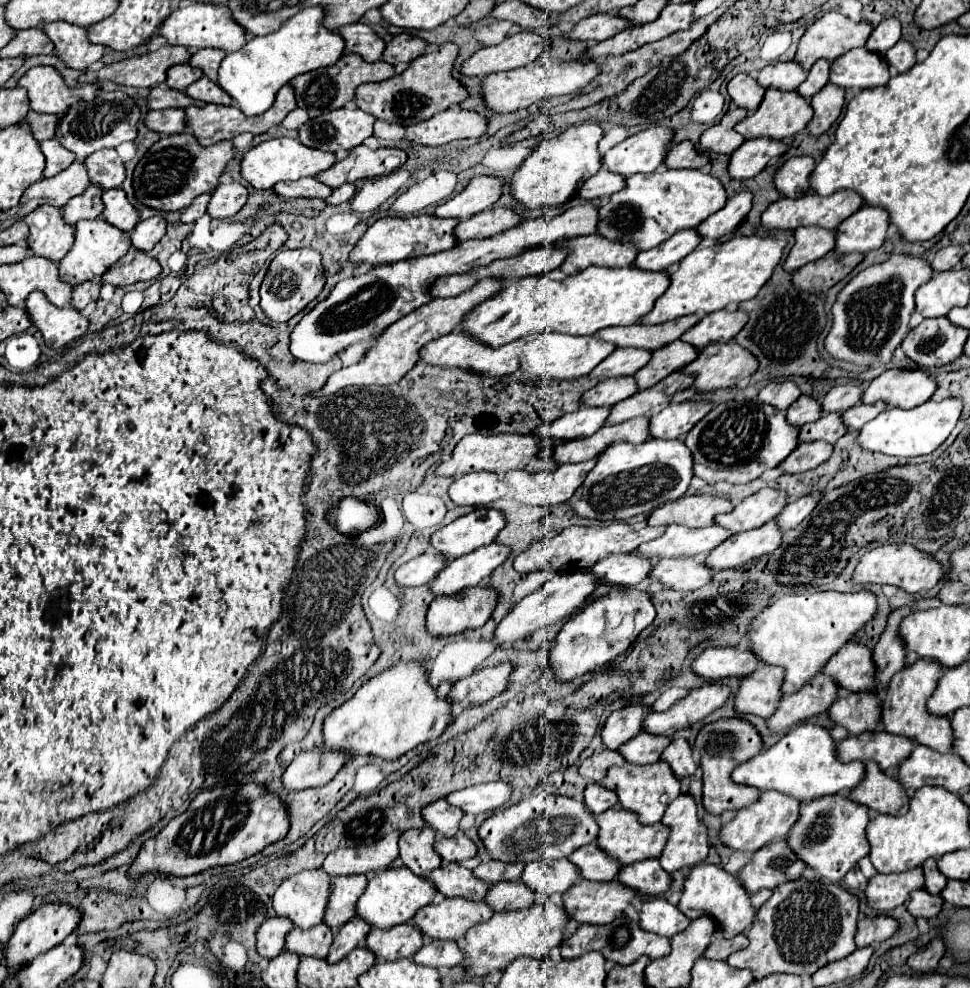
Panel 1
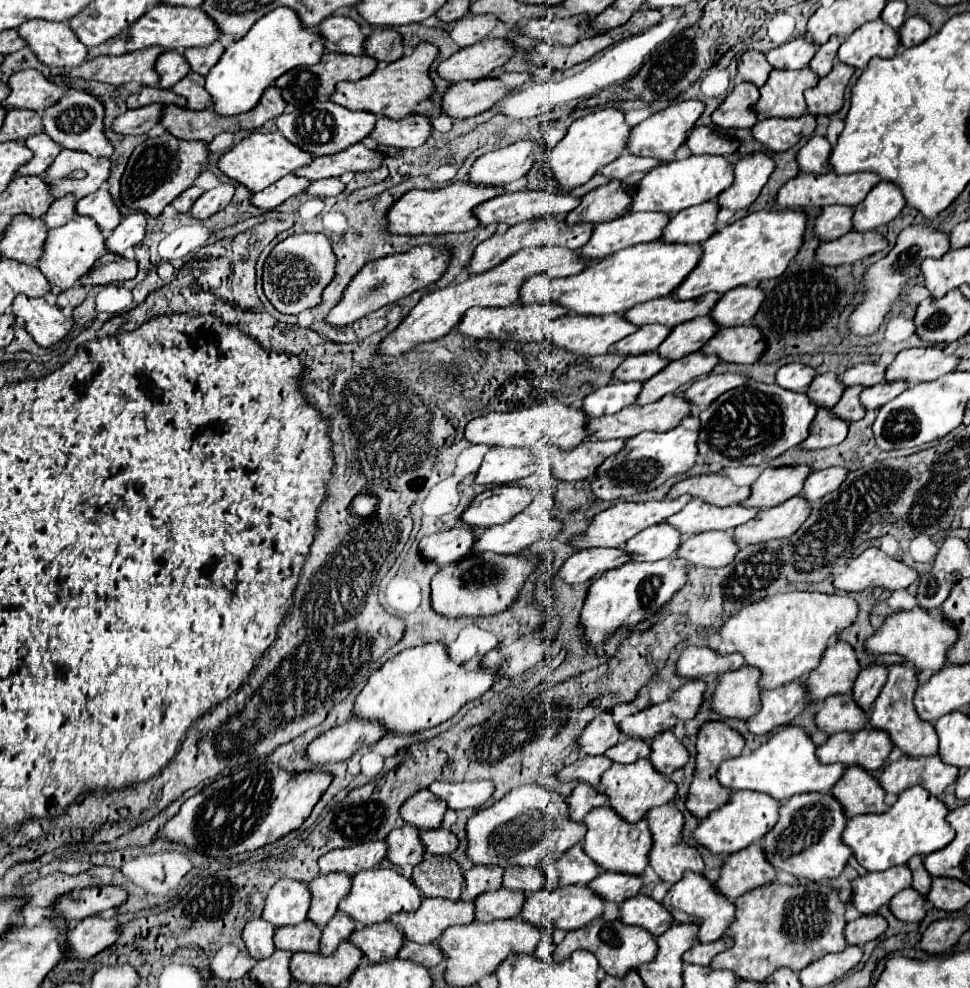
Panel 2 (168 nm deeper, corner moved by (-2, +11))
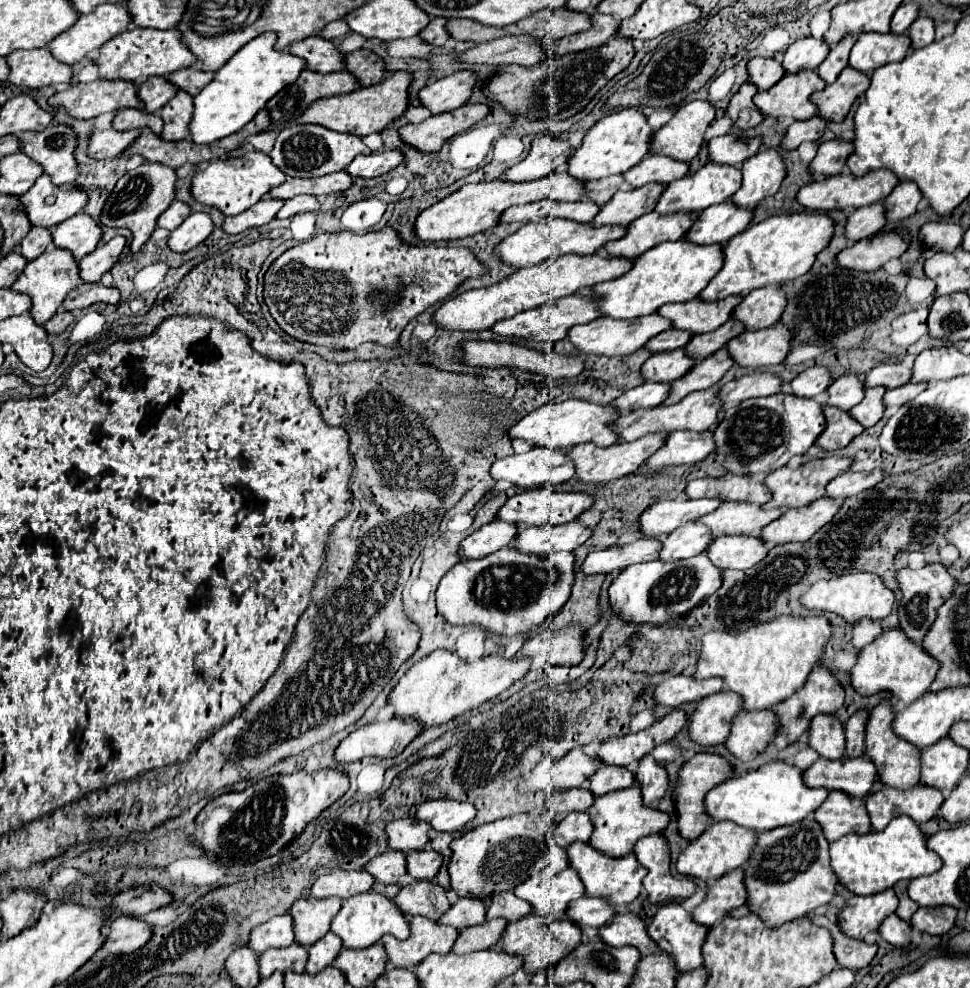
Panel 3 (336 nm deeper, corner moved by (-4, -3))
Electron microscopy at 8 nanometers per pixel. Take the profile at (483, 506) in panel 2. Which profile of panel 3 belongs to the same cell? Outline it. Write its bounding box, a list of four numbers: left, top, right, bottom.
[496,488,592,528]

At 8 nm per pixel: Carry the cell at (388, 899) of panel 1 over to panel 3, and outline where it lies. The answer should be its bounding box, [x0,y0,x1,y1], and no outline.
[330,890,410,948]

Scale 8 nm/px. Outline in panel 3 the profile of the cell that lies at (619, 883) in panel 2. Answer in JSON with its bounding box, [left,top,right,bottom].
[566,896,616,940]

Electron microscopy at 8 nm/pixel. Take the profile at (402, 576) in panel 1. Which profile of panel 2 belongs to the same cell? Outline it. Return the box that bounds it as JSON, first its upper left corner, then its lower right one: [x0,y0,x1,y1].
[420,526,478,566]

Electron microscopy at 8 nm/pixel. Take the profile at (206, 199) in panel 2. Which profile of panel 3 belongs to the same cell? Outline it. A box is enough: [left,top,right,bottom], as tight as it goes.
[168,212,214,252]

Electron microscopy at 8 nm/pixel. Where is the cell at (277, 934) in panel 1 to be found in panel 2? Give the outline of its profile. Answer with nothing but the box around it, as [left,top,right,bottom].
[242,918,276,960]

